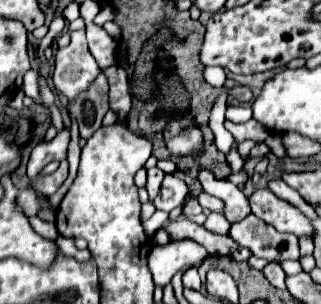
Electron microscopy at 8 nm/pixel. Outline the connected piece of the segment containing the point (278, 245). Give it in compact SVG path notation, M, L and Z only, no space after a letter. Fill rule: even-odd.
M250 214L248 218L236 222L228 230L230 238L238 246L246 246L254 252L254 256L260 256L270 262L282 262L282 268L286 270L286 276L294 276L302 272L302 266L298 262L300 248L298 238L294 234L280 234L274 226L266 224L264 220ZM288 260L288 262L284 262Z

